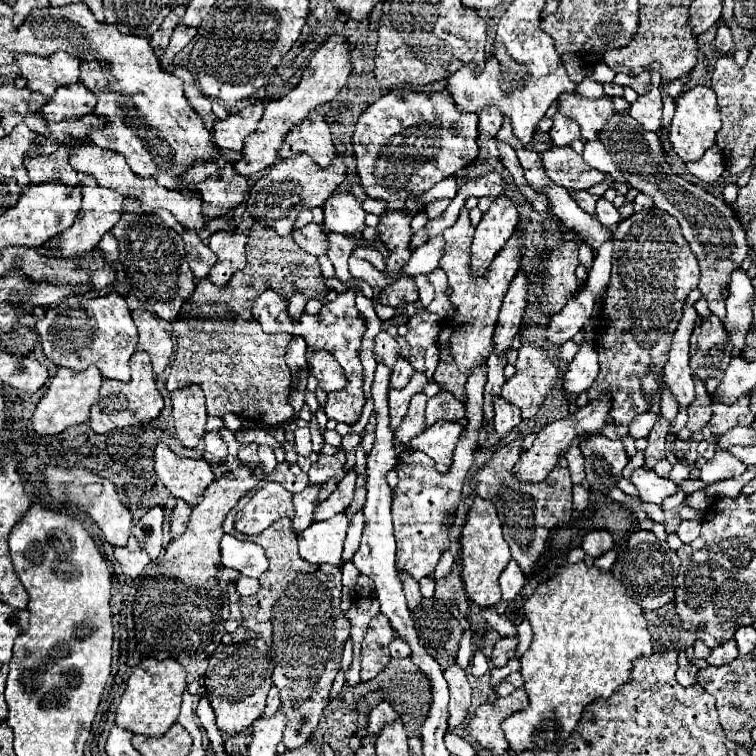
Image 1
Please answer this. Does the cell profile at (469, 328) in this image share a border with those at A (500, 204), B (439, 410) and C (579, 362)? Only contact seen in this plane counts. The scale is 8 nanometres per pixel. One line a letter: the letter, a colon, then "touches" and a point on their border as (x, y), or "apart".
A: touches (491, 260)
B: touches (454, 395)
C: apart

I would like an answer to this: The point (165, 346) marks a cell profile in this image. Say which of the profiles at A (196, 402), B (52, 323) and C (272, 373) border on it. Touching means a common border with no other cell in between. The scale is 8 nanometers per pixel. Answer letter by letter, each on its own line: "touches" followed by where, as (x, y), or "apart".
A: apart
B: touches (135, 327)
C: touches (172, 351)

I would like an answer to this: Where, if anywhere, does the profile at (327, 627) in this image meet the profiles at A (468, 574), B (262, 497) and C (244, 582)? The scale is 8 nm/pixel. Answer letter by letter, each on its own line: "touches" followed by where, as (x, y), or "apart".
A: apart
B: touches (270, 525)
C: touches (255, 592)

